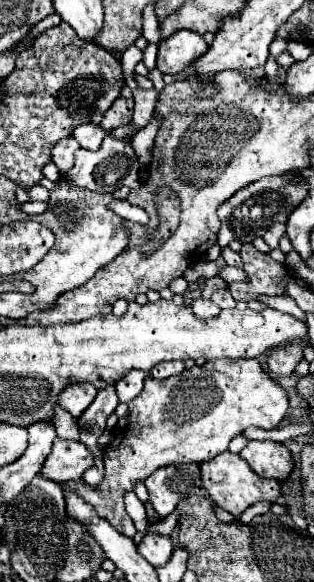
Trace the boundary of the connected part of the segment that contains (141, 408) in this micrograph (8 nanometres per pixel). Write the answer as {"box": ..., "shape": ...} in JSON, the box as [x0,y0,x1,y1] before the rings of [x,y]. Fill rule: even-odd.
{"box":[69,358,289,538],"shape":[[[221,358],[221,360],[209,360],[205,366],[193,366],[191,370],[183,370],[181,374],[169,376],[163,382],[147,378],[139,398],[133,398],[129,402],[129,414],[125,418],[119,418],[115,428],[117,435],[103,448],[105,480],[99,484],[99,488],[91,488],[83,480],[73,480],[69,484],[79,496],[83,496],[87,502],[95,506],[99,516],[113,520],[113,526],[121,534],[133,538],[137,530],[125,510],[123,494],[127,490],[133,490],[133,484],[137,480],[145,480],[161,466],[179,464],[179,462],[199,462],[199,464],[207,462],[217,454],[223,454],[229,442],[249,426],[259,426],[265,430],[277,428],[285,418],[287,410],[289,410],[287,390],[261,368],[259,360]]]}

